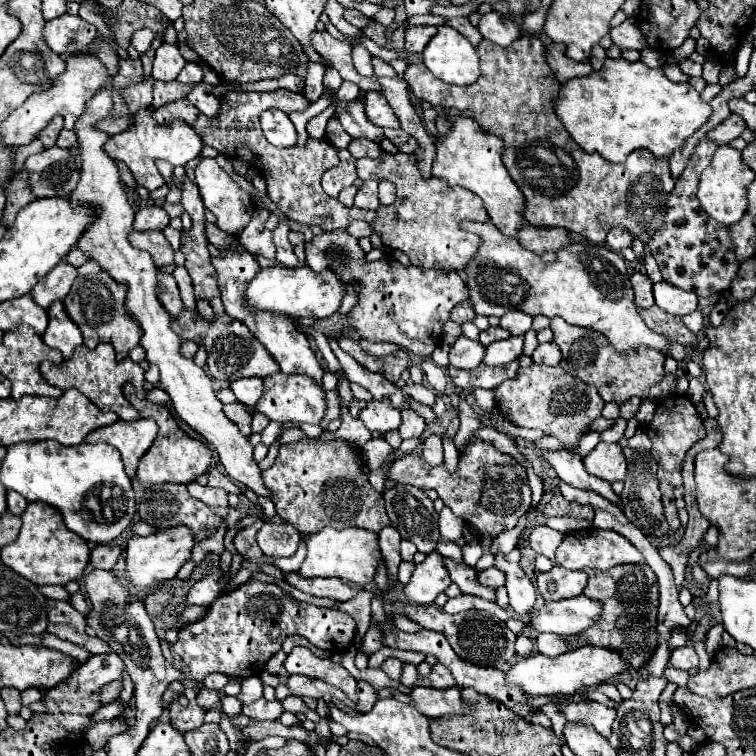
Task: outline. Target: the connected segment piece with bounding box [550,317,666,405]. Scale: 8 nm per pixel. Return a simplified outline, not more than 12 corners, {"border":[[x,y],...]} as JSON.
{"border":[[552,319],[560,367],[604,401],[646,399],[666,355]]}

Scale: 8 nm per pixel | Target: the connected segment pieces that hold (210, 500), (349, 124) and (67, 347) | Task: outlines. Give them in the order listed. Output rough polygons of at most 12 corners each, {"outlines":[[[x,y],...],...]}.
{"outlines":[[[188,483],[188,493],[210,507],[228,507],[222,489]],[[336,103],[336,115],[352,137],[380,143],[362,103]],[[58,301],[48,307],[42,339],[68,359],[82,333]]]}

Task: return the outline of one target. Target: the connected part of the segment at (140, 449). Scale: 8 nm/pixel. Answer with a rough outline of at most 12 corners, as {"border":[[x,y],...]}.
{"border":[[120,419],[92,431],[84,441],[104,441],[122,455],[126,473],[150,449],[154,419]]}

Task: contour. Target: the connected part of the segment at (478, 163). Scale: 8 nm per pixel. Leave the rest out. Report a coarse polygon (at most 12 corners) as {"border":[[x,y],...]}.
{"border":[[466,115],[436,139],[432,177],[484,201],[490,223],[546,263],[564,229],[530,225],[502,139]]}

